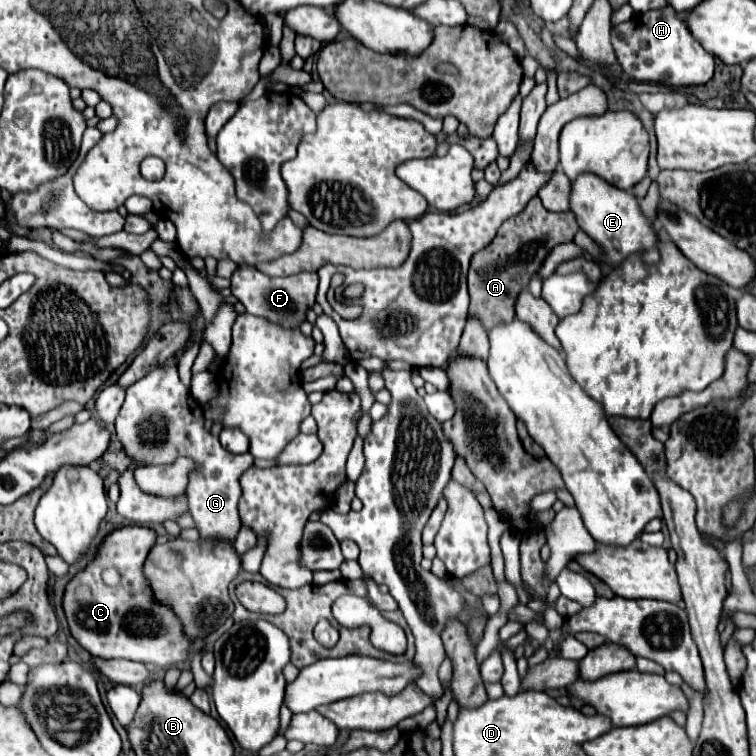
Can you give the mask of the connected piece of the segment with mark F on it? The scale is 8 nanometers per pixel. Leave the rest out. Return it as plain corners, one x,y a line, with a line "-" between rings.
238,266
232,274
232,296
236,296
248,314
266,318
272,324
284,328
298,328
306,320
306,312
314,306
316,290
318,290
318,274
316,272
300,272
286,278
270,278
254,266

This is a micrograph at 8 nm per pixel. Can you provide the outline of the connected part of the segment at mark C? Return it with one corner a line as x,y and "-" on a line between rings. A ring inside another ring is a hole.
146,526
118,528
104,540
104,544
100,546
98,558
84,572
80,572
72,582
68,582
64,592
64,612
68,618
70,632
78,640
78,644
84,650
88,650
94,658
106,658
106,660
124,658
124,660
134,660
142,664
154,664
164,670
172,666
180,666
190,658
190,646
194,640
184,636
184,626
180,618
176,618
170,606
164,606
154,598
150,582
148,578
144,578
144,562
148,558
148,552
156,544
156,538
158,534
-
108,568
114,568
120,574
120,582
114,586
108,586
102,580
102,572

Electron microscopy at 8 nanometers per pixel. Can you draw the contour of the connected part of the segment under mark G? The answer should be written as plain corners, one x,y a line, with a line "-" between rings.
168,358
164,366
150,370
126,390
126,400
116,418
116,436
122,450
136,466
172,464
180,456
190,458
196,464
196,470
190,472
186,486
188,514
194,518
200,536
228,538
234,542
240,528
240,476
254,464
254,458
250,452
232,454
224,450
220,440
204,428
200,404
180,380
176,358

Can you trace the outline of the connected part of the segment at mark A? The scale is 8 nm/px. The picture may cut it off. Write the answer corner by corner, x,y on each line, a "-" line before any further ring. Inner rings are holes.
534,196
524,212
508,218
496,232
494,240
476,252
470,260
470,272
468,272
468,290
470,290
470,314
478,316
486,330
490,330
496,322
510,322
514,318
514,302
516,296
528,286
530,278
536,274
548,252
562,242
572,242
574,234
578,230
576,216
572,212
548,212
542,210
542,202
538,196
-
524,246
526,246
526,258
524,258
-
524,276
524,278
518,278

